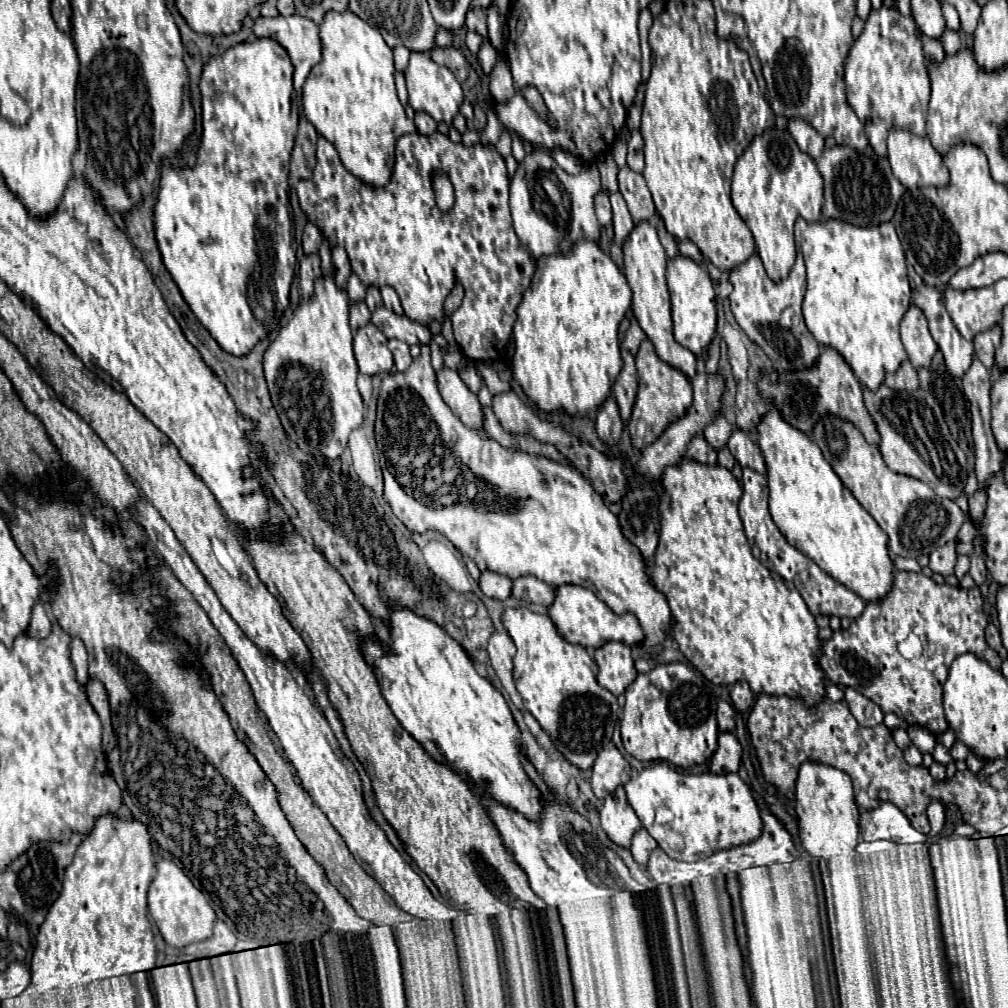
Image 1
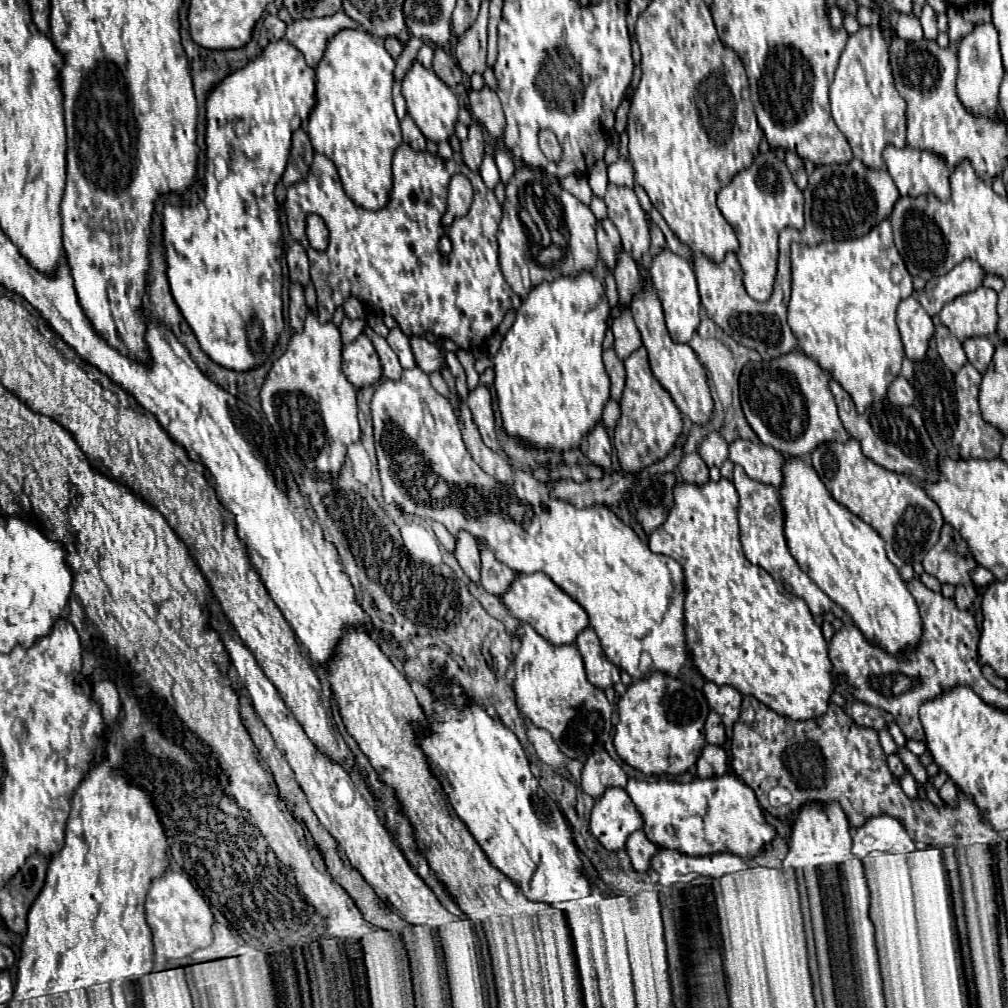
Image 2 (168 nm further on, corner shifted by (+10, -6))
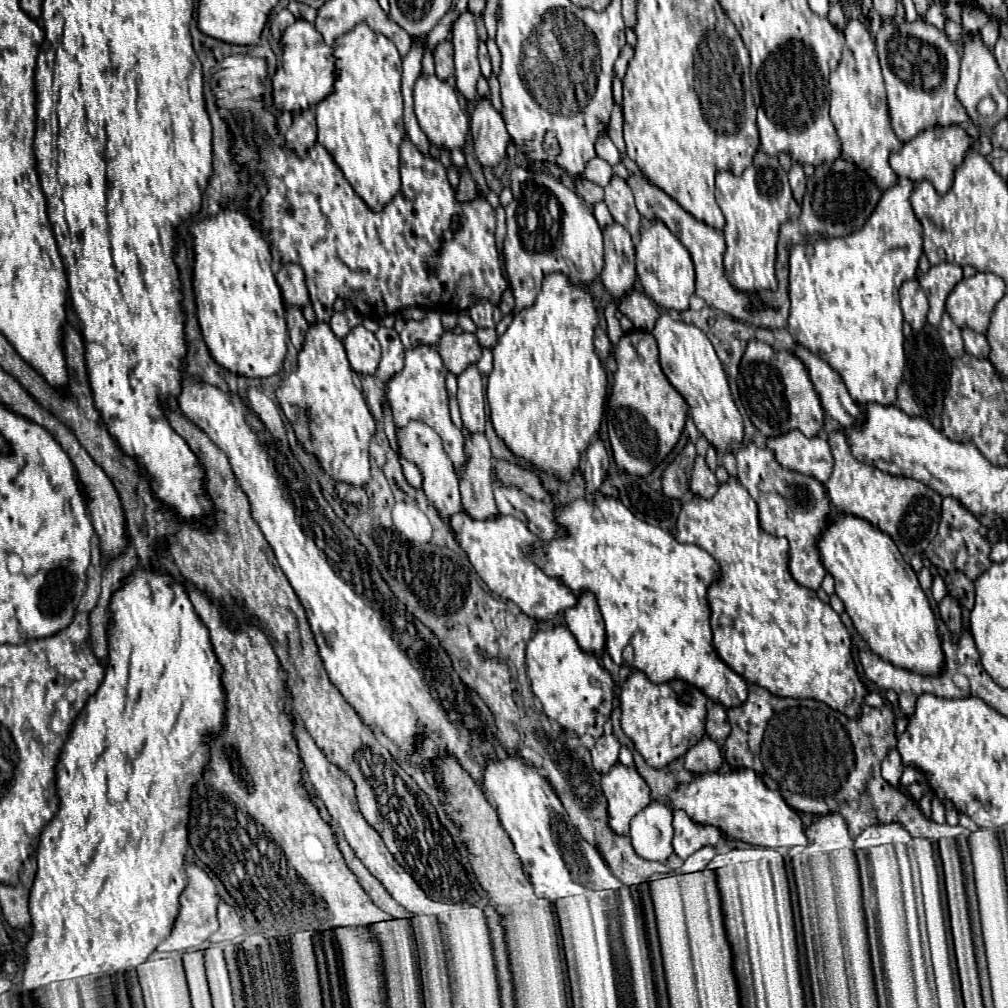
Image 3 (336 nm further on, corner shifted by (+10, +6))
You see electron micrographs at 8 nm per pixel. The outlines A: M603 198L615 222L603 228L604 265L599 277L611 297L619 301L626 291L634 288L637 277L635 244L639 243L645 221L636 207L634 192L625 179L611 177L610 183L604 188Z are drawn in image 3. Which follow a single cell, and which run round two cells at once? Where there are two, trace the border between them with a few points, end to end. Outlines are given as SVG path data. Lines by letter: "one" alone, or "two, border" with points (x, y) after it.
A: two, border (614, 222), (617, 222), (635, 243)

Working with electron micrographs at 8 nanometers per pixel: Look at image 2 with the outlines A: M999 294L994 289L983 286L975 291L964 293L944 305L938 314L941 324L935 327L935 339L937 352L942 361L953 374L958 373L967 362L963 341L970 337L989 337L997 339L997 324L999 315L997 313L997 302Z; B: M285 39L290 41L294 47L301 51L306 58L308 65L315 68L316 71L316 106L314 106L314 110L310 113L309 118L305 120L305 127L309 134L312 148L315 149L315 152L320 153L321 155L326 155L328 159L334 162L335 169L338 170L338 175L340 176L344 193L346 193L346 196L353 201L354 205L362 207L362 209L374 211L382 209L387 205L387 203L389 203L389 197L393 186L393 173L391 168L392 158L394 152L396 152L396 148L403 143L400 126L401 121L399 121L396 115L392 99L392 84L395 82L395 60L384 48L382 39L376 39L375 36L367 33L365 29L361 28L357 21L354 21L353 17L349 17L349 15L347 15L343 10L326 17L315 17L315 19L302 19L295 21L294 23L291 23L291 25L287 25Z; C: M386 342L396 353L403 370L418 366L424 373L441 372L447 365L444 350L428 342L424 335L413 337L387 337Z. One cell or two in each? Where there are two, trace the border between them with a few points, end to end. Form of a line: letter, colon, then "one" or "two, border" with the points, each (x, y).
A: two, border (941, 324), (952, 333), (962, 342)
B: two, border (360, 28), (343, 28), (340, 30), (326, 44), (315, 68)
C: two, border (409, 337), (414, 360), (417, 365)

